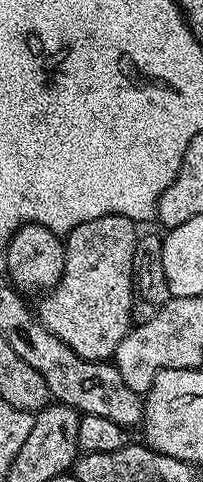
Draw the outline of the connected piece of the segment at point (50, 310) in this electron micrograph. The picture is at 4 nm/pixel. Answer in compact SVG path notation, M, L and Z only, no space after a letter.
M111 213L82 223L66 234L64 270L57 285L43 294L40 322L82 359L115 358L118 343L134 325L134 251L137 222Z

